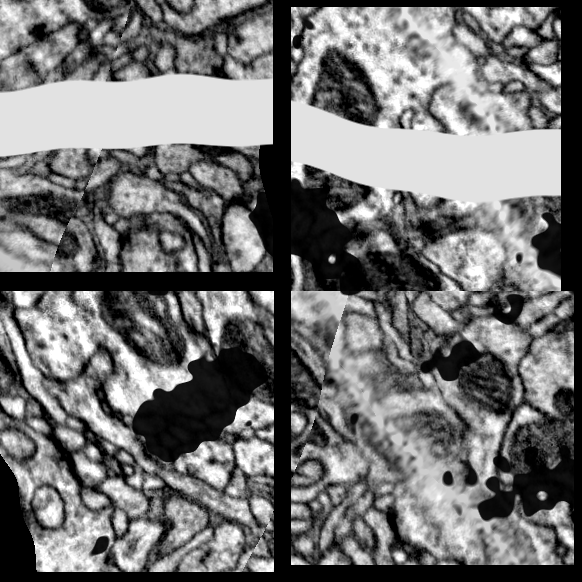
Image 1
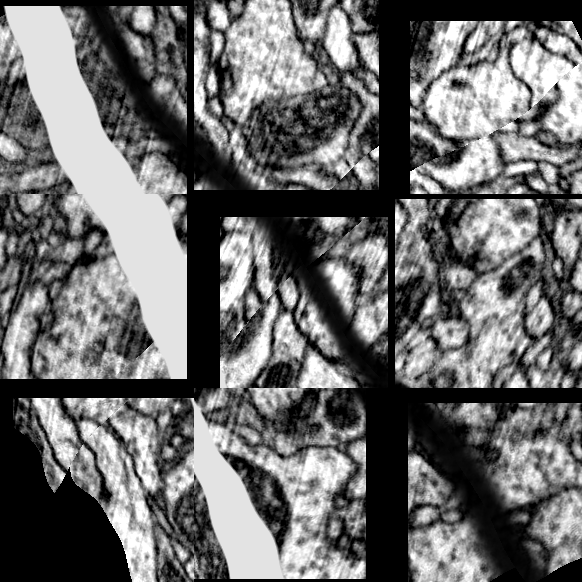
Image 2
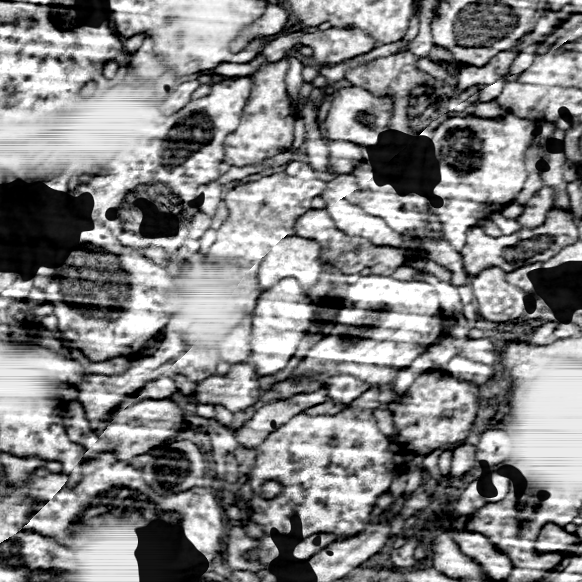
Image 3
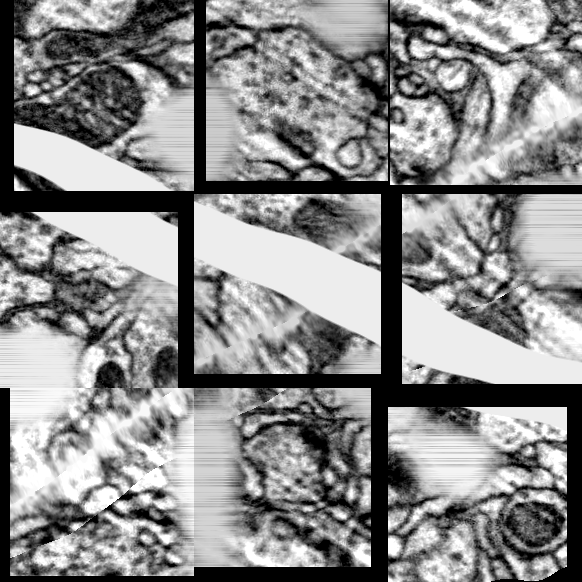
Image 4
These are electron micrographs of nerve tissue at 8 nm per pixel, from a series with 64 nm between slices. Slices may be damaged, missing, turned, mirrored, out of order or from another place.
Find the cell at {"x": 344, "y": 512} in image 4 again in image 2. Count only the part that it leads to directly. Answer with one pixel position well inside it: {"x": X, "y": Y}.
{"x": 549, "y": 172}

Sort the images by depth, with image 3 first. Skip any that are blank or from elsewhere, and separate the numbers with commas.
3, 4, 2, 1

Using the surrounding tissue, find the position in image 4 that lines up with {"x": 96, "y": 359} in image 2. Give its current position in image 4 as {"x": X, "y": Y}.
{"x": 278, "y": 85}

